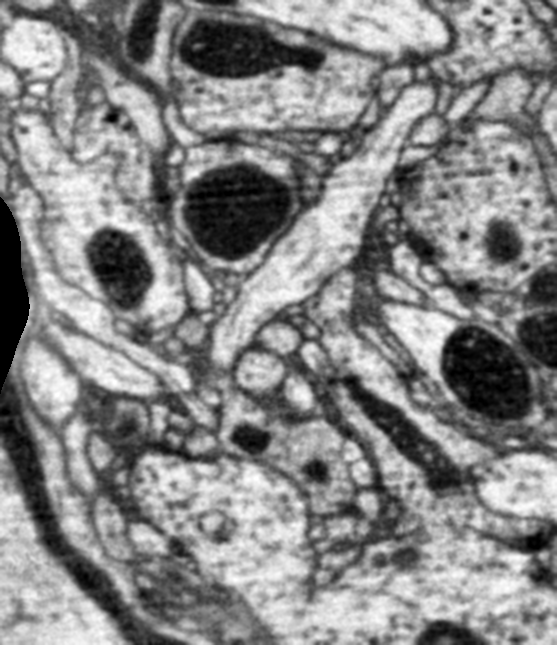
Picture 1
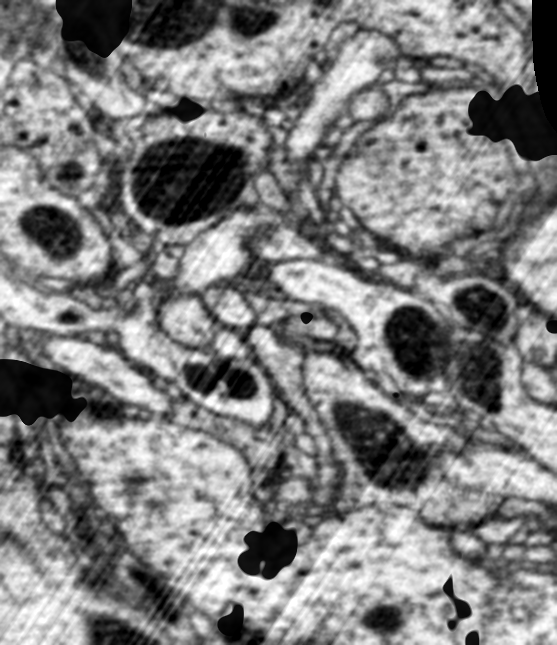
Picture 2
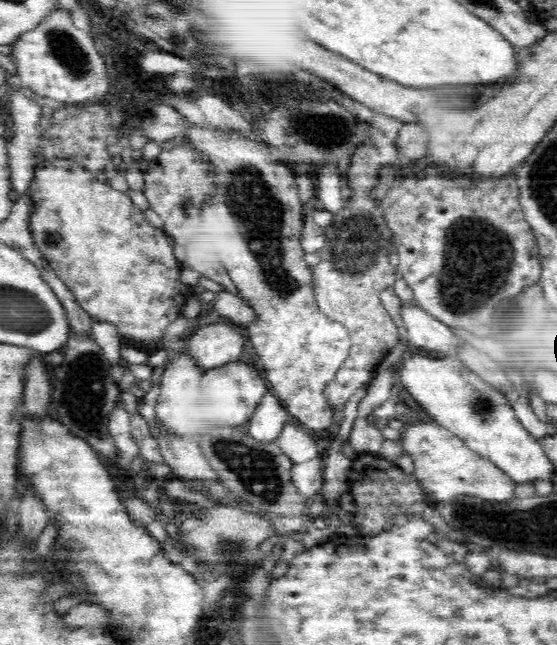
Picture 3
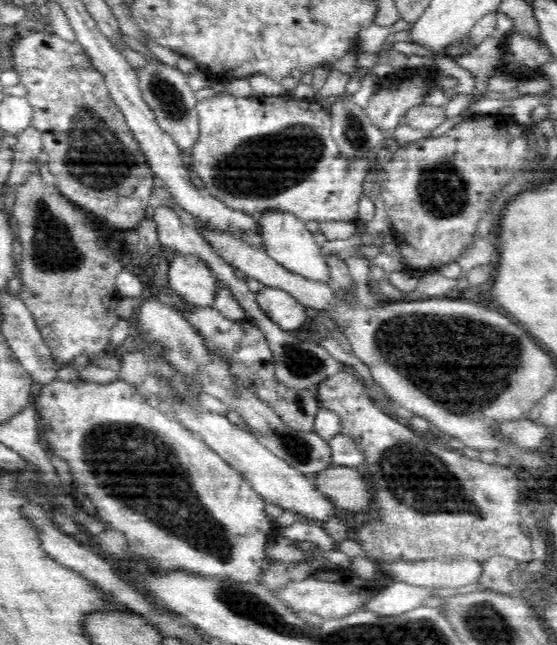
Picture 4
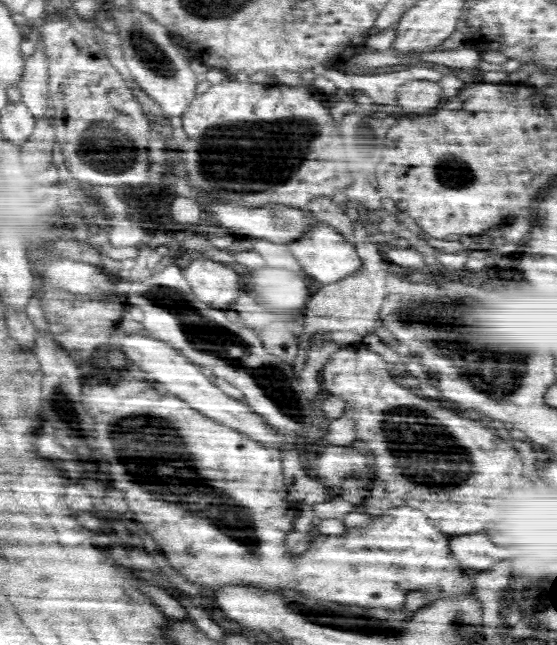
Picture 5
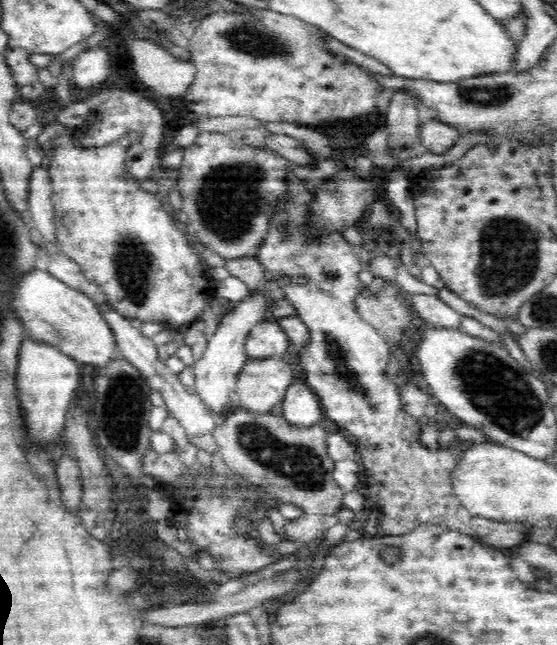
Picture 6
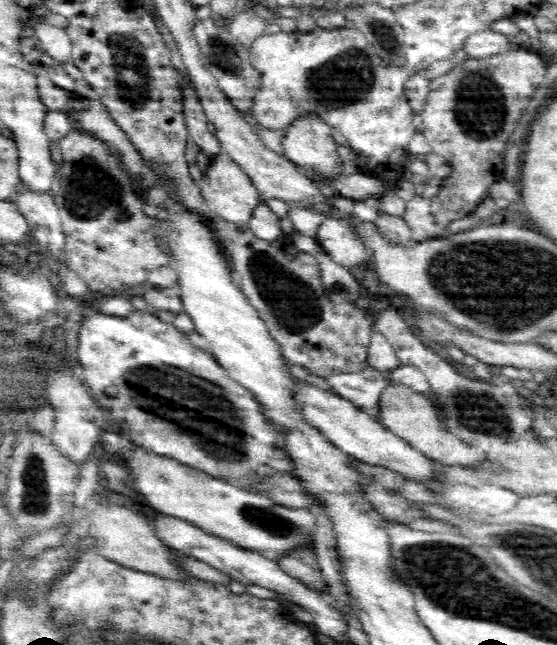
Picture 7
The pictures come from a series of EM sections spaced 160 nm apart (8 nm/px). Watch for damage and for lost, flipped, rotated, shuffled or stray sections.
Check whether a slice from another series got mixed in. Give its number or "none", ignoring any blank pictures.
none

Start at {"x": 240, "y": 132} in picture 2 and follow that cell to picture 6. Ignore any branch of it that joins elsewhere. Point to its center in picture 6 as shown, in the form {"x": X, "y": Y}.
{"x": 232, "y": 192}

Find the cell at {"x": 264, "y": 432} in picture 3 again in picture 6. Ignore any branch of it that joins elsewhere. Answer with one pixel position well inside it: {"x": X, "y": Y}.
{"x": 300, "y": 404}

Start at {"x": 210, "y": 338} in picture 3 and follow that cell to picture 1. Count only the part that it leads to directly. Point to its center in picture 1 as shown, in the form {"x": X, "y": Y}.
{"x": 279, "y": 333}

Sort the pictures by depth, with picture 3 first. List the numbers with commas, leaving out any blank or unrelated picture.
3, 6, 1, 2, 5, 4, 7

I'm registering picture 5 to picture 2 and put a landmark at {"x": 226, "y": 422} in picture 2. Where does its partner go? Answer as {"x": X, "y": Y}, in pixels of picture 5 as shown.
{"x": 253, "y": 410}

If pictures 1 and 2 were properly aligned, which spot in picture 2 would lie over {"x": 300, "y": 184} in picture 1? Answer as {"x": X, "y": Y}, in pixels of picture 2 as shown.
{"x": 238, "y": 164}

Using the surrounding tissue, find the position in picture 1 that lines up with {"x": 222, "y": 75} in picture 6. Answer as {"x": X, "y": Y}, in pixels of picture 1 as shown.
{"x": 203, "y": 95}

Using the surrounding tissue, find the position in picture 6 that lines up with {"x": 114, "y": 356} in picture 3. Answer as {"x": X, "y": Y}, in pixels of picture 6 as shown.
{"x": 148, "y": 369}

